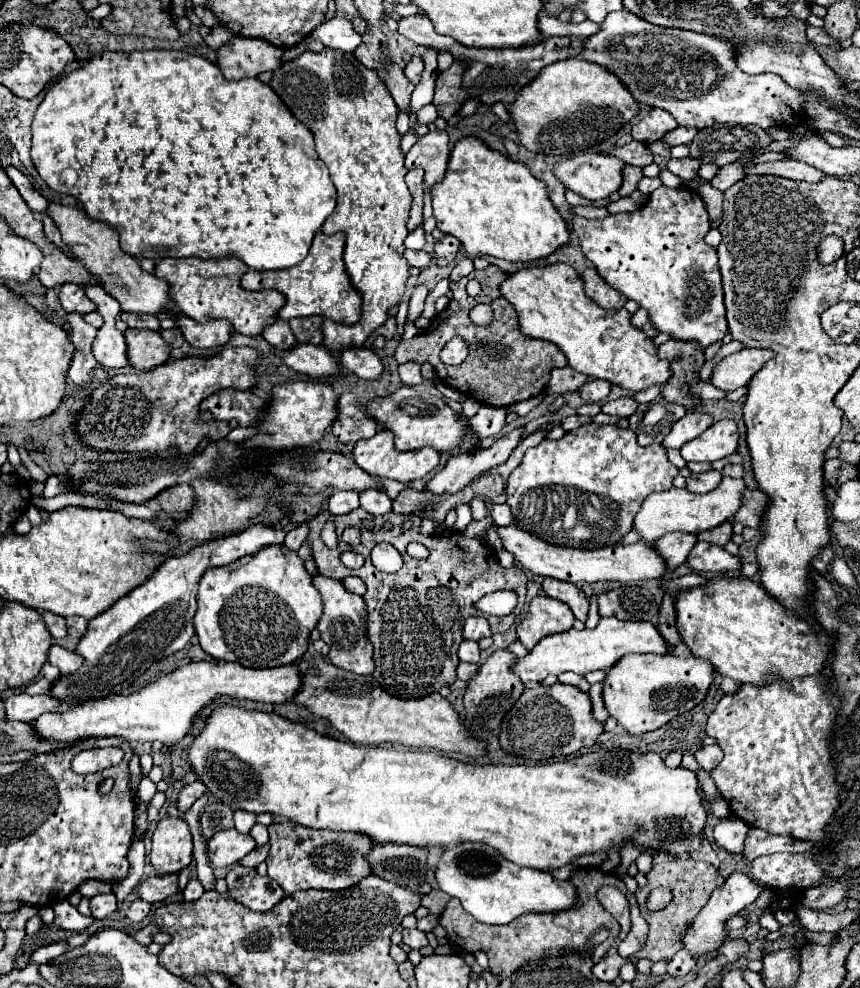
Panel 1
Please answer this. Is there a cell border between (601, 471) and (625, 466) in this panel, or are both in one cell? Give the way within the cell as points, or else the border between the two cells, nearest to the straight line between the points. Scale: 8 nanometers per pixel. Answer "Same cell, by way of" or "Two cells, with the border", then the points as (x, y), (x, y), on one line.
Same cell, by way of (613, 473)

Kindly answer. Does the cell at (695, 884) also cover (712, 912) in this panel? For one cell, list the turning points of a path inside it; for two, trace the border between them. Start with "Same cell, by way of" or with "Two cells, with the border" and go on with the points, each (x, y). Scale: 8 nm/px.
Two cells, with the border (682, 948), (681, 939), (687, 930), (689, 921), (692, 921), (695, 915), (706, 905), (711, 893), (721, 888), (726, 878)

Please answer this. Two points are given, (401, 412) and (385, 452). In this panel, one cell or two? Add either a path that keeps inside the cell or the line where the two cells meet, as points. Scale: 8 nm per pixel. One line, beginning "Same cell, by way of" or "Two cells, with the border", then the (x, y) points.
Two cells, with the border (385, 429), (392, 433), (394, 446), (397, 451), (416, 451), (423, 447), (434, 447), (440, 454)

